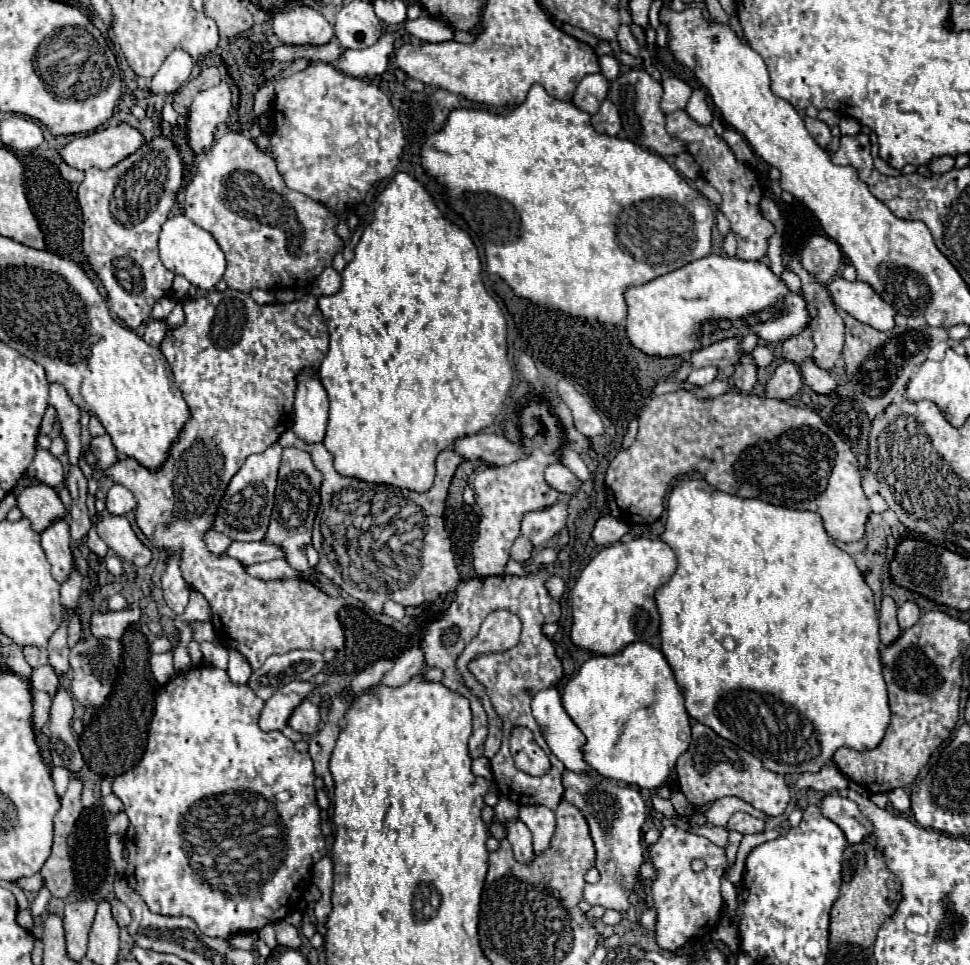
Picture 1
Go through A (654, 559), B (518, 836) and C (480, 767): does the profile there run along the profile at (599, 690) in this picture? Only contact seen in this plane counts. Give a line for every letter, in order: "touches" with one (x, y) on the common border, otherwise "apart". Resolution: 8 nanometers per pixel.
A: touches (626, 646)
B: apart
C: apart

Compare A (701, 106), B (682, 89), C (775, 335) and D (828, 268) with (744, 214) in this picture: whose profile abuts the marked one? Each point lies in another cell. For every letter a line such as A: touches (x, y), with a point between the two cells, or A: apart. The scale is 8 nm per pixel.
A: touches (694, 120)
B: touches (674, 110)
C: touches (747, 260)
D: apart

